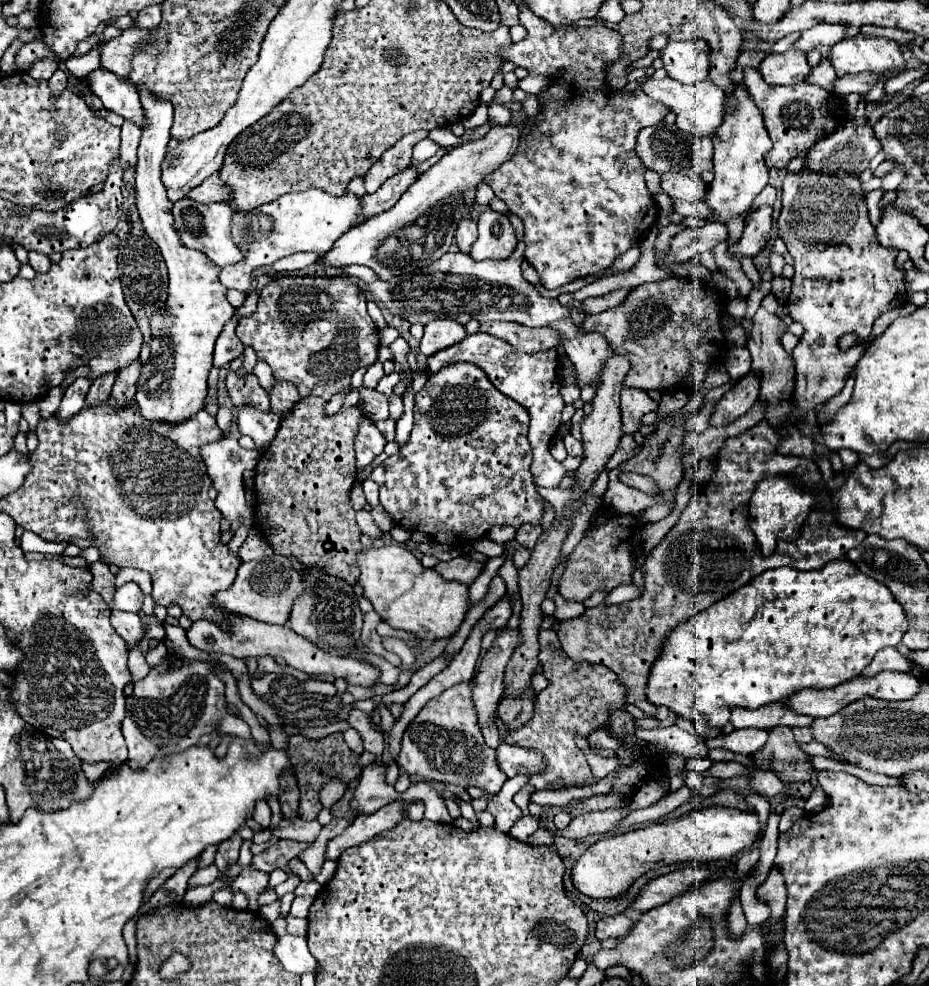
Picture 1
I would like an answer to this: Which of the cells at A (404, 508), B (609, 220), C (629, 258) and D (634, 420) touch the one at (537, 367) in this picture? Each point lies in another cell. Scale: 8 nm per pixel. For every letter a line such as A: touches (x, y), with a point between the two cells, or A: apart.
A: touches (504, 395)
B: apart
C: apart
D: apart

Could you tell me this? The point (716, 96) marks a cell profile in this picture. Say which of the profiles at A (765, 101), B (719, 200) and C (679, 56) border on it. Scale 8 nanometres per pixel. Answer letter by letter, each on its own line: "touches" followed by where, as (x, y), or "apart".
A: apart
B: touches (719, 125)
C: touches (686, 83)

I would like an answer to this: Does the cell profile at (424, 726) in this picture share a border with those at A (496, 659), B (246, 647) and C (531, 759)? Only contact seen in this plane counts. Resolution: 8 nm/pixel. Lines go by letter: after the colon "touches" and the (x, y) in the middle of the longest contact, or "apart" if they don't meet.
A: touches (473, 706)
B: apart
C: touches (498, 766)

